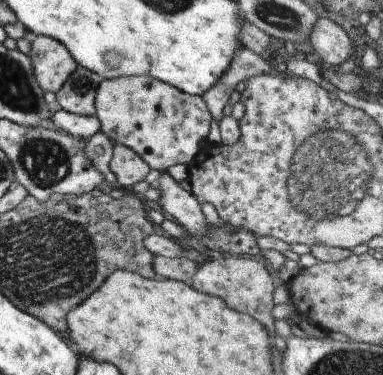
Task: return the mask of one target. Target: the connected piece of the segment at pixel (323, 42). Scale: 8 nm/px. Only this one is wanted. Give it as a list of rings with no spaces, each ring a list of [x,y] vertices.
[[[327,18],[315,20],[309,39],[309,55],[327,68],[336,68],[355,51],[345,31]]]

